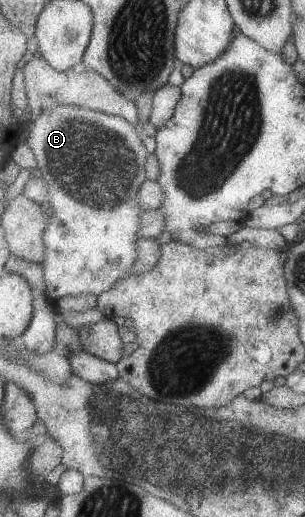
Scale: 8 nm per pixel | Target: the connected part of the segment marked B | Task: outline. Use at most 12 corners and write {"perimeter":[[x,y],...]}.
{"perimeter":[[58,104],[26,137],[56,215],[47,299],[100,295],[138,257],[148,149]]}

